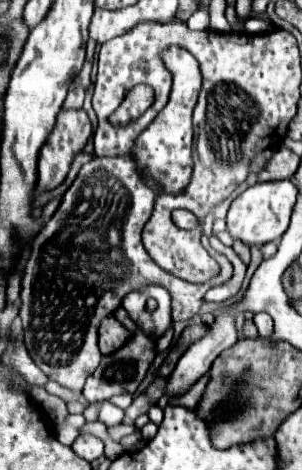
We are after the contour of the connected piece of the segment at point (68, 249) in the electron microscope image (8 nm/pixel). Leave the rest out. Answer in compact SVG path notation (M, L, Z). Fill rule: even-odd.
M168 47L166 51L162 51L162 61L166 69L172 73L172 93L170 93L168 105L156 115L156 119L134 141L132 153L124 157L92 157L92 161L88 161L80 169L78 177L74 179L70 189L64 193L58 211L42 227L42 231L34 237L30 257L26 261L26 269L22 277L22 293L20 293L20 299L22 299L20 319L24 327L26 349L32 361L48 375L48 379L54 379L56 383L72 391L82 391L86 377L92 375L92 371L96 371L96 367L100 365L102 353L98 351L98 323L104 317L112 315L122 305L122 299L130 291L138 291L138 287L146 287L146 285L166 287L166 291L170 291L170 297L172 297L172 309L170 309L172 321L176 323L176 321L188 321L192 315L196 315L204 303L202 301L204 293L210 287L226 283L232 275L230 261L210 247L206 235L202 237L202 245L220 265L218 277L206 283L188 283L188 281L182 281L166 273L150 259L140 239L142 227L152 215L158 191L174 193L174 195L182 193L190 183L190 175L194 167L192 163L192 109L196 105L196 99L202 87L200 65L194 59L194 55L190 55L190 51L180 49L180 47ZM144 179L154 181L158 185L158 191L150 189L144 183Z

